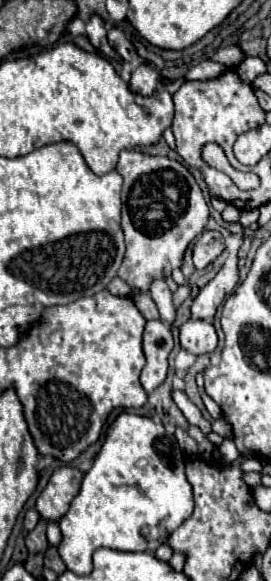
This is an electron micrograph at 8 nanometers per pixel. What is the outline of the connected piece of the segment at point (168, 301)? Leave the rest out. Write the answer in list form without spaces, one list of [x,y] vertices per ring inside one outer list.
[[[161,279],[153,281],[149,293],[151,293],[153,301],[157,303],[157,309],[159,309],[159,313],[161,313],[161,321],[165,321],[165,323],[171,325],[171,323],[175,321],[175,317],[177,317],[177,309],[175,309],[175,305],[173,305],[173,295],[171,295],[167,283],[161,281]]]

